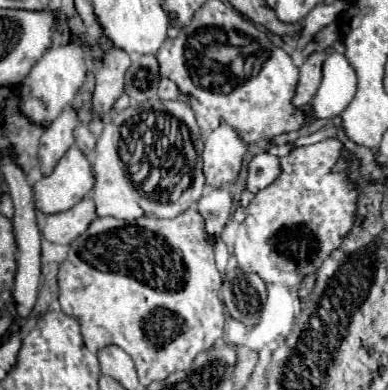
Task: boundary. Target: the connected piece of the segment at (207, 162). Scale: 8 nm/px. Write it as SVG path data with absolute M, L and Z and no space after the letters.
M227 123L219 125L205 139L203 173L207 185L227 187L237 179L243 159L247 155L247 143Z

